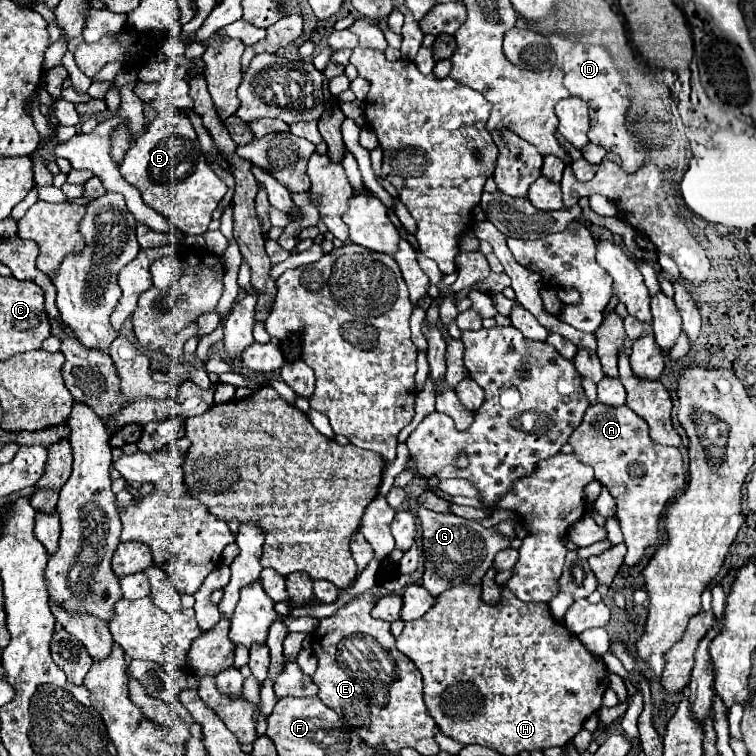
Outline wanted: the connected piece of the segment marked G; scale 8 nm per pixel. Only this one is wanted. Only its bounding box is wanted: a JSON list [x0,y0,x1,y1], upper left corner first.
[417,506,509,596]

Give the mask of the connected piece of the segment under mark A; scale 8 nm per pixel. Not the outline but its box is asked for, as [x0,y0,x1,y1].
[569,402,687,566]

